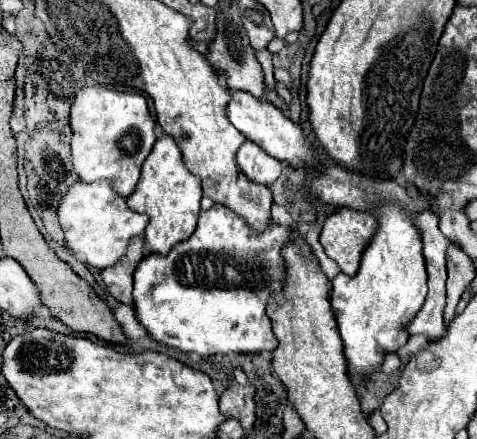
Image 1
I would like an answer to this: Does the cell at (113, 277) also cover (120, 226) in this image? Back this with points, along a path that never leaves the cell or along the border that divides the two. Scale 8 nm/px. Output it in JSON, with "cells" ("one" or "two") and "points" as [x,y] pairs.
{"cells":"two","points":[[104,269],[113,267],[119,260],[122,260],[122,257],[126,255],[130,241],[134,237],[142,237]]}

